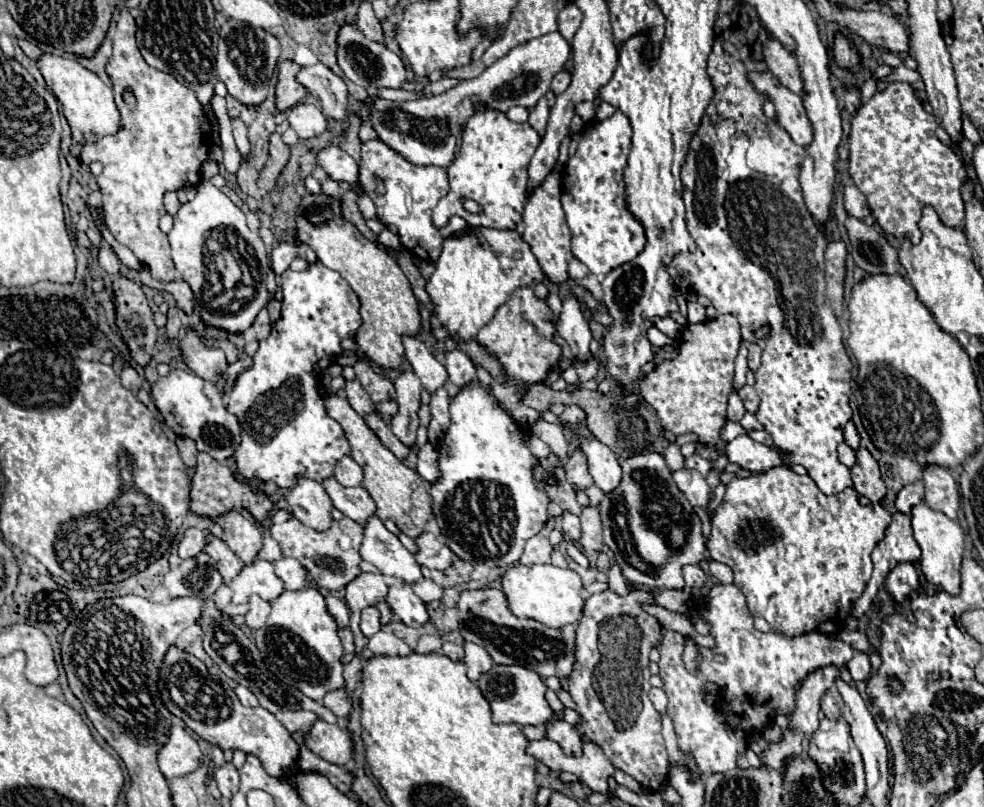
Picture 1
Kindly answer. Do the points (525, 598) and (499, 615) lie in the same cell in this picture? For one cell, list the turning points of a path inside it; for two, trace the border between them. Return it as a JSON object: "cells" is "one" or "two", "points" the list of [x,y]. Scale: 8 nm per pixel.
{"cells":"two","points":[[498,586],[506,596],[509,610],[517,618],[533,619],[549,628],[556,629],[568,625],[575,626]]}

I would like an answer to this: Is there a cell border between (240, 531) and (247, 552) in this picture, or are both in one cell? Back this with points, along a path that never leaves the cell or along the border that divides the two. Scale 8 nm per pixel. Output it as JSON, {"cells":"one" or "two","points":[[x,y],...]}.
{"cells":"one","points":[[251,538]]}

